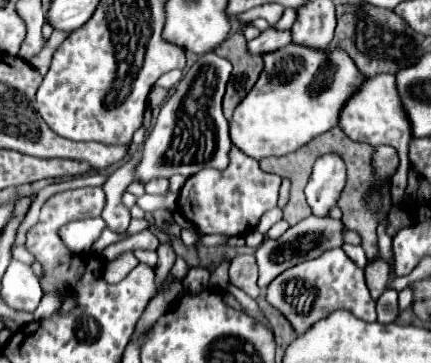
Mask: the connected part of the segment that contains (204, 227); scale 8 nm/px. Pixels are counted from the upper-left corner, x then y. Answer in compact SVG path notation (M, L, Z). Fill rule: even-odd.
M232 145L230 165L226 169L202 169L186 179L184 187L180 189L178 209L186 221L196 225L204 235L244 237L256 229L266 211L276 207L280 181L280 175L262 171L256 159L244 155L236 145Z

